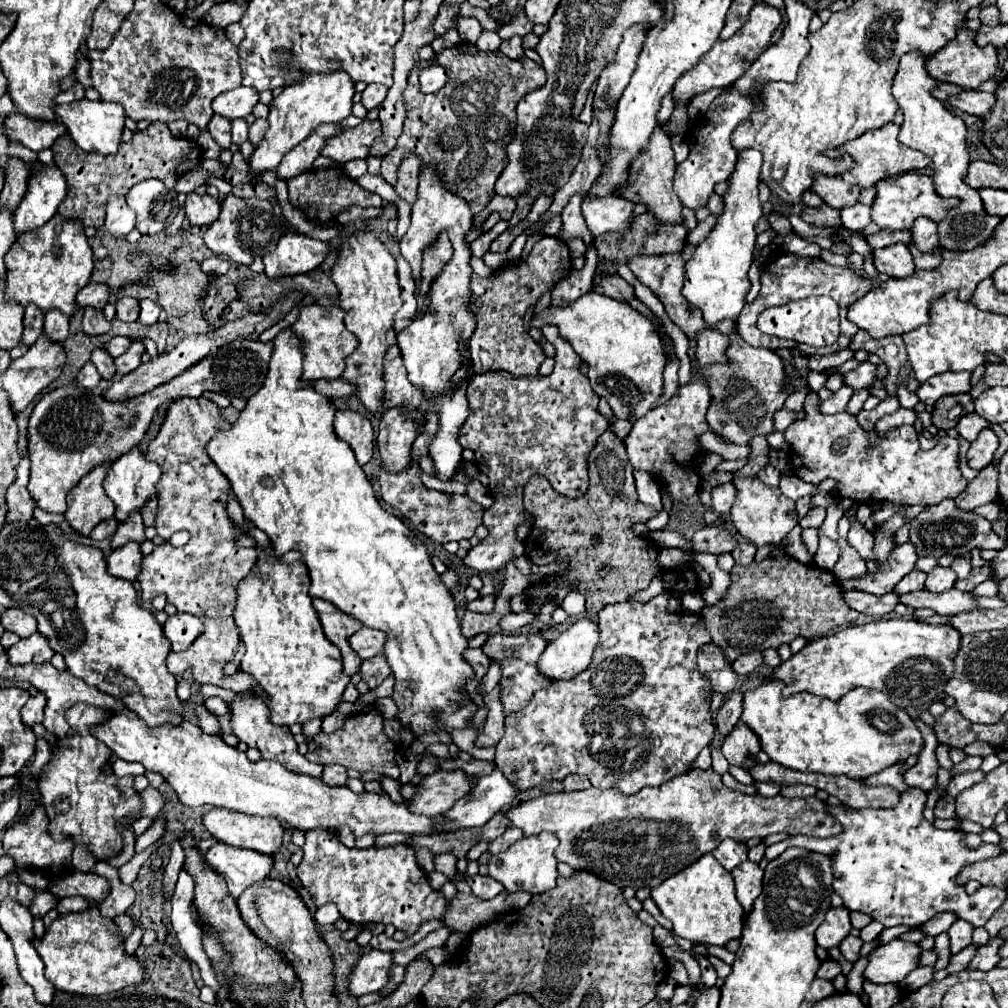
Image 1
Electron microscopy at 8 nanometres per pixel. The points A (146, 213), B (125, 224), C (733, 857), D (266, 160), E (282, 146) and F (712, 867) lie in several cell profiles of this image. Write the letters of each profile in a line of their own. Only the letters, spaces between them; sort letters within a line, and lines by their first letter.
A
B
C
D E
F

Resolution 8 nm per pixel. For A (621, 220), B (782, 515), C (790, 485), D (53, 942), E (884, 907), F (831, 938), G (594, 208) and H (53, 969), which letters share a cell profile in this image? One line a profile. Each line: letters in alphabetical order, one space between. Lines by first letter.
A G
B
C
D H
E
F

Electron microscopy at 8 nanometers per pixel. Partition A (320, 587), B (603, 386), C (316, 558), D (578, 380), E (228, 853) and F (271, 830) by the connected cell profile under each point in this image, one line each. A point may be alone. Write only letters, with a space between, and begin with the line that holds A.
A C
B
D
E
F

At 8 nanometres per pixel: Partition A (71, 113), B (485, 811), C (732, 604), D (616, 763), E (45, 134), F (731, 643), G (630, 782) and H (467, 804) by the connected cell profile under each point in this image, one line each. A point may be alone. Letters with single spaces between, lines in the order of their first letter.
A
B H
C F
D G
E

